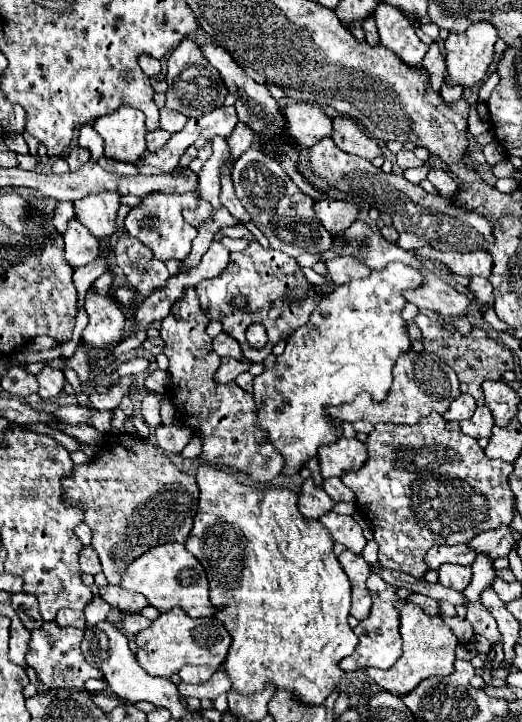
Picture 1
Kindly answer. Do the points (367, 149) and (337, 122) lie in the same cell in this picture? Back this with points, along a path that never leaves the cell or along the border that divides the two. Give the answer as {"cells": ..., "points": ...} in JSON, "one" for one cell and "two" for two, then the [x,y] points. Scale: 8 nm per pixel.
{"cells":"one","points":[[352,138]]}

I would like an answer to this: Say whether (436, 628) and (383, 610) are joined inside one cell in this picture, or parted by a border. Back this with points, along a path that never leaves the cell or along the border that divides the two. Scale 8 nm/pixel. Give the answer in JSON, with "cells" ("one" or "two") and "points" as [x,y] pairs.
{"cells":"two","points":[[366,670],[368,667],[389,669],[401,657],[403,641],[399,632],[399,616],[397,616],[397,611],[394,607],[394,603],[400,600]]}

